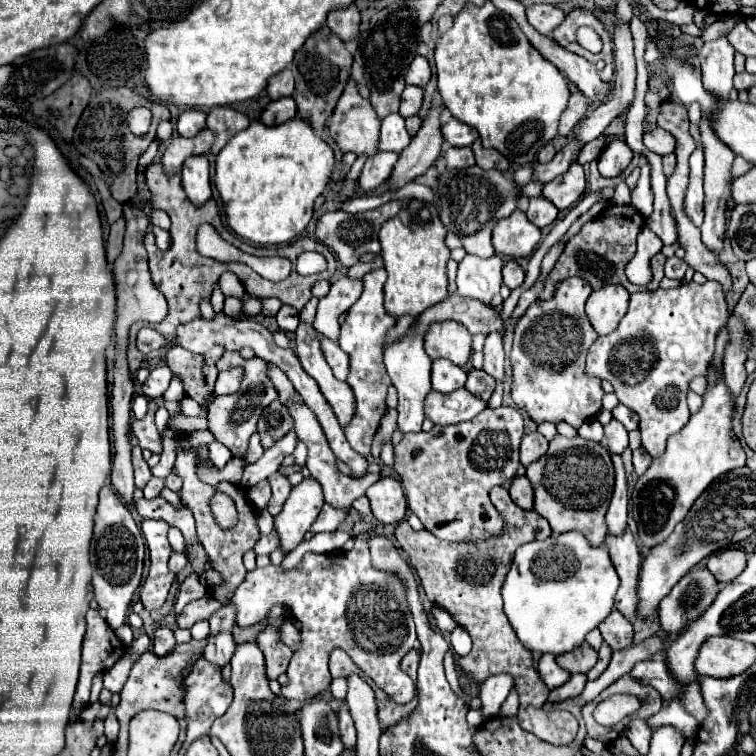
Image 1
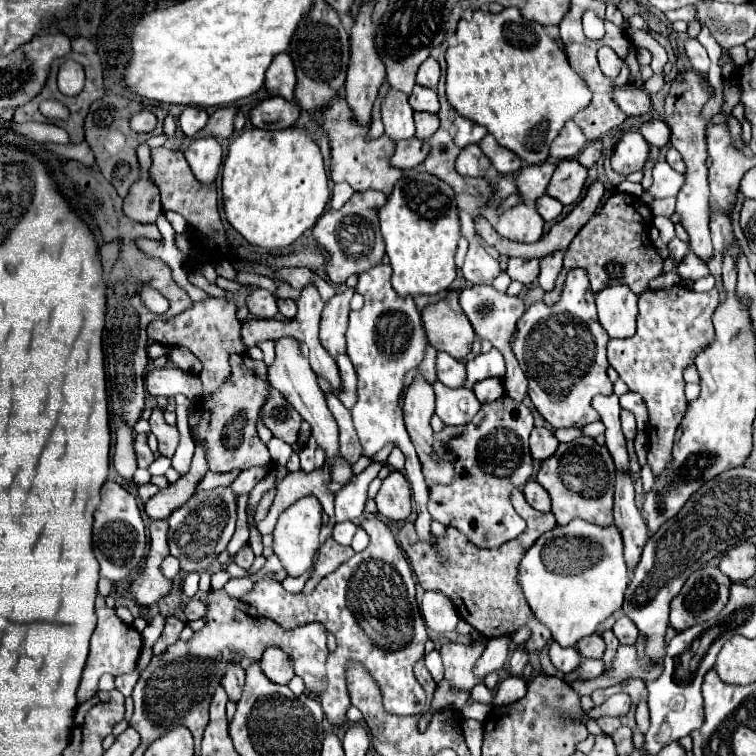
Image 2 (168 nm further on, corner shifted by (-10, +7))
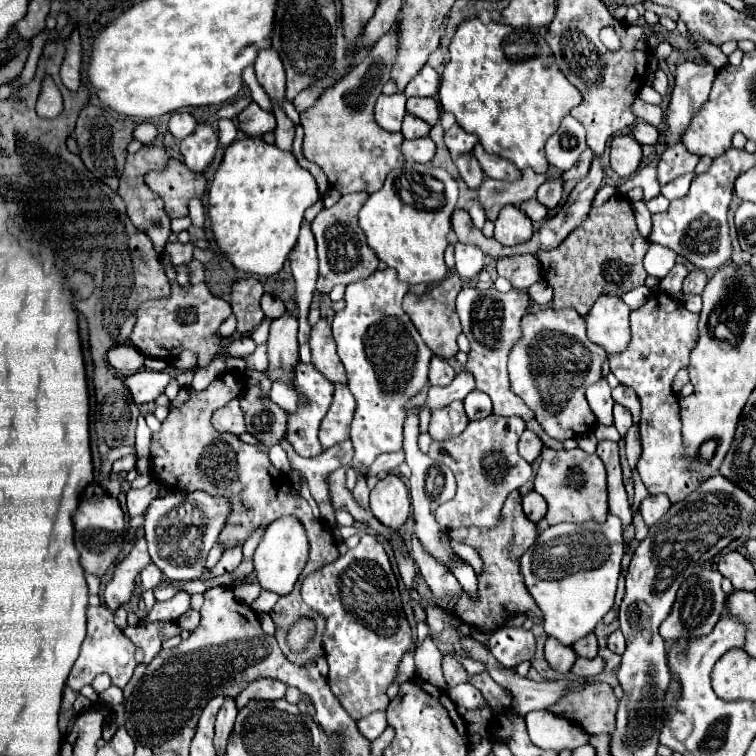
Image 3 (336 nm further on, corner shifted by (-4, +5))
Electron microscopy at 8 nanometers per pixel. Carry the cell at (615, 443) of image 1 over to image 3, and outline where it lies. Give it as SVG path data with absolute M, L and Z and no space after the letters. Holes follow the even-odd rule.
M618 403L614 405L614 427L618 429L620 435L626 435L628 429L632 427L632 413Z

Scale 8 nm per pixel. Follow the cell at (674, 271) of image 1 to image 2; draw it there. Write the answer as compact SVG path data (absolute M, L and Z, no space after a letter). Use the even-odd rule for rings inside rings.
M688 251L686 255L684 255L684 259L680 261L680 265L678 265L678 275L682 277L682 279L692 279L692 281L698 281L700 277L706 277L708 275L708 267L706 267L706 263L702 261L702 259L698 259L692 251Z

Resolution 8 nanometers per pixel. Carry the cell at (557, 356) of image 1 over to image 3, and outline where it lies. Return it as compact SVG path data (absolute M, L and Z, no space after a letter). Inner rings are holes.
M552 307L542 309L538 313L524 315L524 339L512 349L512 355L508 359L508 375L510 375L510 389L536 413L536 421L542 425L542 429L556 441L566 441L578 435L584 435L594 429L596 415L592 413L584 391L588 385L596 383L596 379L602 377L602 363L606 361L604 349L596 347L586 337L586 323L576 315L572 309L564 311L552 311Z

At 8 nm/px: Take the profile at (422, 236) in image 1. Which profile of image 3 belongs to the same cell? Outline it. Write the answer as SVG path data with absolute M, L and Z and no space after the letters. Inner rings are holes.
M406 161L404 167L386 175L384 187L368 197L358 215L358 225L366 235L368 247L388 267L398 269L398 279L406 283L442 281L448 273L444 249L448 245L450 217L458 199L458 183L446 169ZM430 179L442 183L442 191L430 185Z

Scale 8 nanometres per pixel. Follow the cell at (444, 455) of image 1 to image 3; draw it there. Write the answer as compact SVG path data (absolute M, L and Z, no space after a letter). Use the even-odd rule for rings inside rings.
M488 415L488 419L480 419L476 423L468 423L466 431L460 433L456 439L448 439L448 441L432 441L430 445L430 451L428 455L444 465L448 465L454 475L456 475L456 483L458 483L458 491L456 491L456 497L444 505L438 507L436 511L436 521L442 529L454 529L454 527L468 527L468 525L476 525L476 527L494 527L500 519L500 509L506 501L506 497L514 491L514 489L520 489L532 475L532 469L530 465L518 455L518 439L524 431L524 421L522 419L516 419L516 417L496 417L496 415Z

